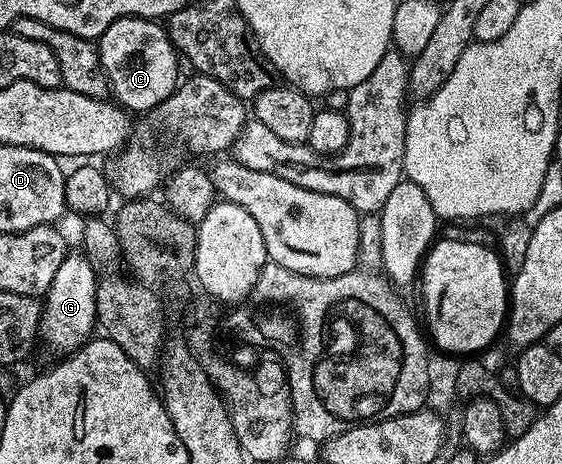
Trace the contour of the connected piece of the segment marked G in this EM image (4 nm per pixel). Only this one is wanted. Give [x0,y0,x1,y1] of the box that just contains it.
[38,252,99,356]

